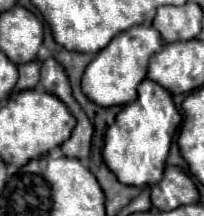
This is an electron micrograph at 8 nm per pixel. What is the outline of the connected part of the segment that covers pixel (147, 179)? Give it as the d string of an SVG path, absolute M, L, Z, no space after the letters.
M145 78L139 84L139 98L117 114L115 122L105 134L103 160L109 170L117 176L121 184L131 186L153 186L163 178L165 160L171 148L173 134L181 124L181 114L177 112L171 94L157 82Z

